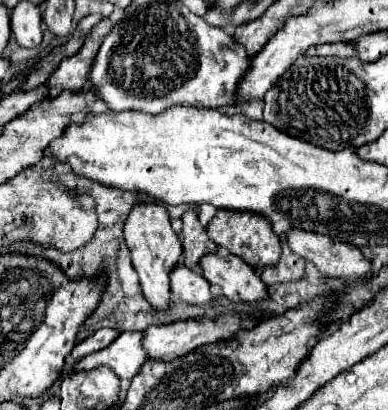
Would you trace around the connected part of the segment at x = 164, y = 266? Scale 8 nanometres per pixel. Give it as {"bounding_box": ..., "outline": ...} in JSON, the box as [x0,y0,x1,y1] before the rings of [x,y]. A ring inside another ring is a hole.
{"bounding_box":[124,202,182,310],"outline":[[[152,202],[136,204],[128,214],[128,220],[124,226],[124,238],[126,238],[126,244],[132,252],[132,264],[140,276],[140,286],[144,290],[146,300],[156,310],[168,308],[168,304],[170,304],[170,278],[168,278],[168,274],[180,262],[182,242],[170,226],[166,206],[158,206]]]}

